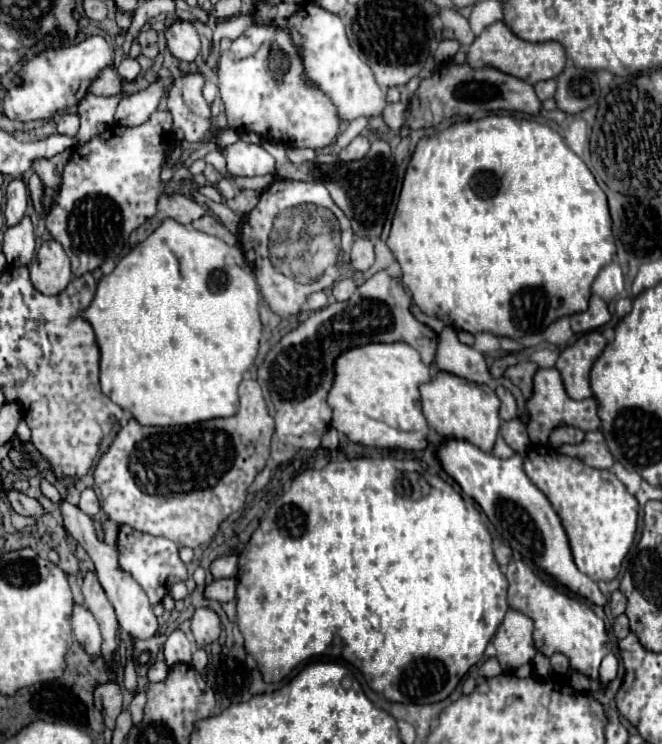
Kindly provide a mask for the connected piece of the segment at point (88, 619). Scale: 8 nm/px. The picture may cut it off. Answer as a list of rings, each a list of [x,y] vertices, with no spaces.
[[[74,603],[72,615],[72,633],[76,637],[76,641],[92,655],[98,657],[100,655],[100,643],[102,643],[102,635],[100,635],[100,625],[96,621],[96,617],[90,613],[88,607]]]

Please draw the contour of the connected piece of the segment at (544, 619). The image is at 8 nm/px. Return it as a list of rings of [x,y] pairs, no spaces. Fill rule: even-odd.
[[[510,561],[508,569],[506,569],[506,579],[510,583],[510,587],[508,587],[510,609],[520,611],[534,621],[536,649],[546,657],[552,657],[554,653],[566,655],[570,659],[572,669],[584,673],[586,677],[596,679],[600,661],[604,659],[604,655],[610,653],[604,621],[598,619],[596,613],[584,601],[570,597],[570,595],[558,591],[556,587],[548,585],[524,561]]]

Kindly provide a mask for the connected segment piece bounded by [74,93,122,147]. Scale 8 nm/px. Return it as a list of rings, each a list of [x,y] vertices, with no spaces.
[[[86,93],[86,97],[78,103],[78,117],[80,117],[80,131],[74,137],[74,147],[80,147],[100,135],[100,131],[114,125],[114,111],[122,95],[116,97],[98,97]]]

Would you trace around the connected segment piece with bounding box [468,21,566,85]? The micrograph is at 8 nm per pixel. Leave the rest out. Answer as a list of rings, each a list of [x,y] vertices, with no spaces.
[[[496,21],[490,27],[486,27],[480,37],[474,39],[474,43],[468,49],[468,63],[472,63],[472,67],[496,67],[508,75],[514,75],[534,85],[538,81],[558,77],[566,65],[566,55],[564,55],[564,47],[556,41],[528,43],[518,39],[502,21]]]

